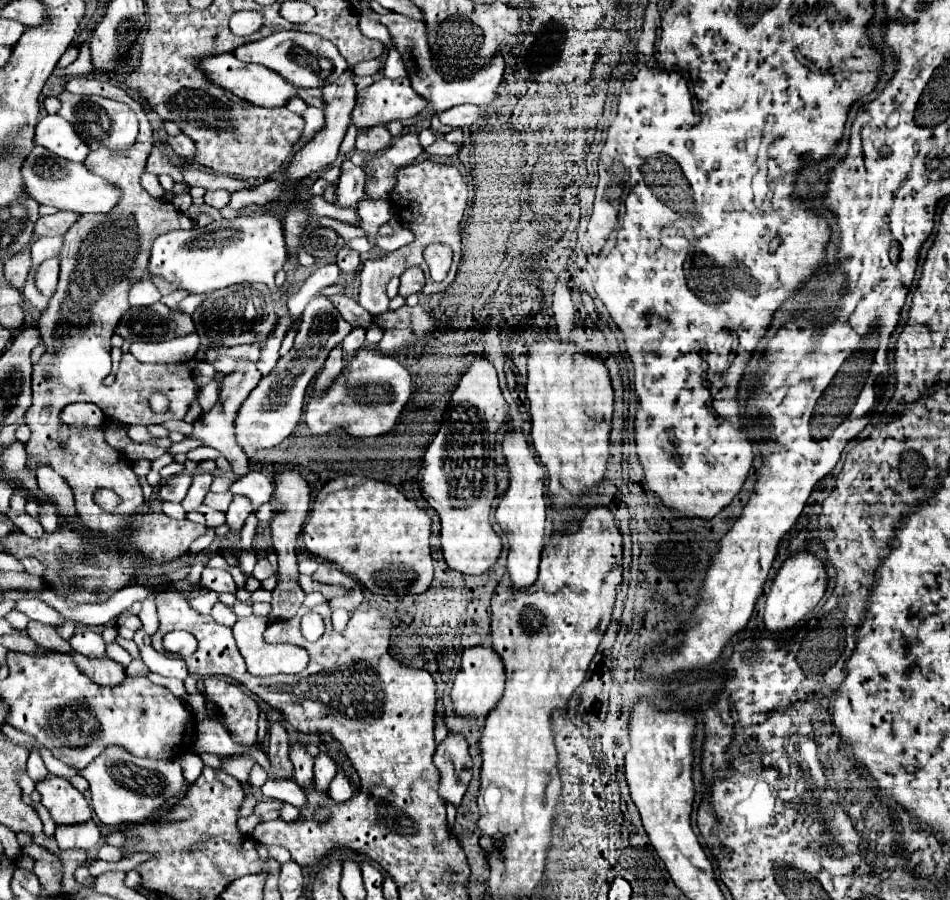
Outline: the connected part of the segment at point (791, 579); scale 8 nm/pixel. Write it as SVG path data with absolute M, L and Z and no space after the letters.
M799 552L789 556L783 562L781 570L777 572L771 592L767 594L765 614L763 614L765 628L771 634L779 634L797 626L817 606L817 602L825 594L825 586L827 586L827 576L819 558L815 558L811 552Z

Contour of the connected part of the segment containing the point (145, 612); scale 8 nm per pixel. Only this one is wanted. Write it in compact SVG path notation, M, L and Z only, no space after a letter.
M151 592L151 594L147 596L147 600L142 602L142 608L138 615L142 622L143 629L150 636L152 636L157 631L159 626L155 595L156 592Z

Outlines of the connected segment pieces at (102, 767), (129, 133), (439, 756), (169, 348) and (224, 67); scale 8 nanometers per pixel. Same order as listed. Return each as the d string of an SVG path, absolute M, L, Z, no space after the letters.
M117 746L105 750L95 762L89 764L83 772L79 772L89 782L93 812L95 816L111 828L127 828L147 822L159 814L159 810L171 800L179 800L185 796L185 778L179 760L149 760L135 758Z
M69 92L59 94L59 100L61 100L61 110L57 114L75 128L75 132L89 146L89 150L107 148L111 152L127 152L133 148L139 128L137 128L137 118L127 104L109 100L105 96L77 96Z
M449 734L433 756L439 768L439 796L443 802L459 806L461 798L471 782L471 758L467 752L467 742L461 734Z
M189 334L185 338L177 336L167 342L157 342L157 344L143 344L135 342L131 344L131 354L139 362L189 362L195 358L195 352L199 350L199 338L197 334Z
M221 54L221 56L211 56L207 60L201 62L201 70L207 74L207 78L211 78L215 84L219 84L221 88L233 92L235 96L255 104L255 106L263 106L263 108L279 108L285 106L293 96L297 96L297 88L287 82L281 74L261 66L261 64L247 64L235 58L235 54Z

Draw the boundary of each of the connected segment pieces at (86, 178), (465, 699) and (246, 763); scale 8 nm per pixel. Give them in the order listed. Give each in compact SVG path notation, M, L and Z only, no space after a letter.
M33 144L31 154L25 158L25 162L21 166L21 176L23 176L25 192L35 202L55 206L59 210L71 210L77 214L109 212L115 206L117 198L121 196L113 184L103 182L103 178L97 178L95 174L89 174L89 170L85 170L85 164L65 162L63 158L49 154L49 150L45 150L43 146L37 146L37 144Z
M491 646L467 648L463 652L461 670L457 672L457 678L451 690L455 716L465 720L485 720L501 700L503 690L505 690L505 668L503 668L503 662L497 658L495 650L491 650Z
M235 756L235 758L223 760L223 766L225 766L225 772L231 774L233 778L237 778L239 782L247 782L247 776L249 776L249 770L253 766L253 760L247 758L247 756Z

